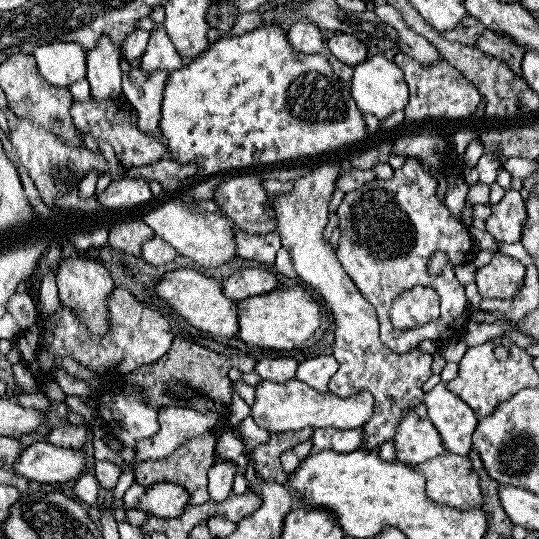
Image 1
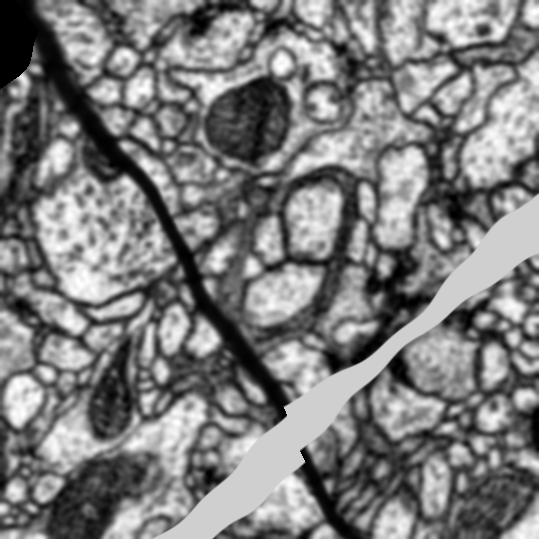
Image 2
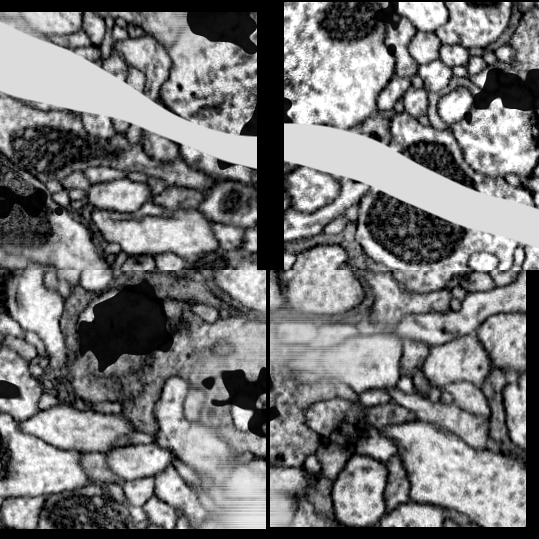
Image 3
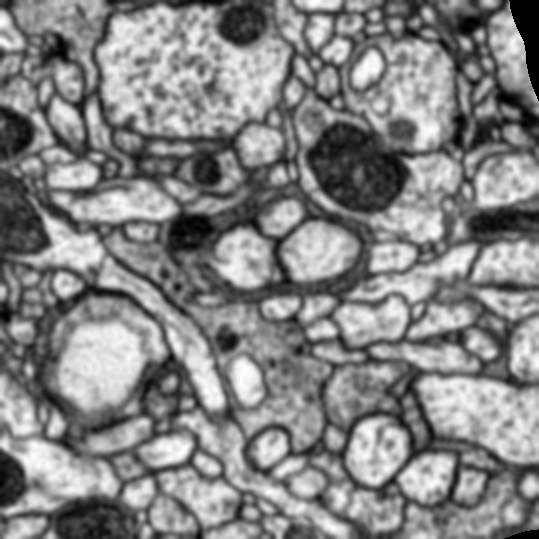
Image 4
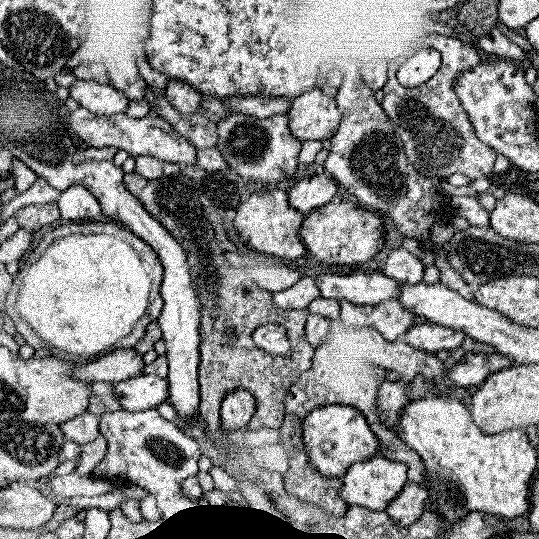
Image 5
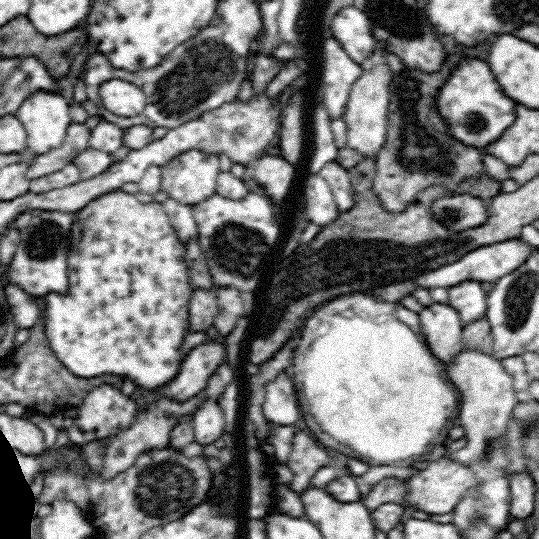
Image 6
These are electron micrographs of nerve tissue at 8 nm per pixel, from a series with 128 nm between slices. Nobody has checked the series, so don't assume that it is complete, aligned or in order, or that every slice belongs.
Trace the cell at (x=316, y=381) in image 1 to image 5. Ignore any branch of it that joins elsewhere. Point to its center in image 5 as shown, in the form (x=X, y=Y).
(x=299, y=298)

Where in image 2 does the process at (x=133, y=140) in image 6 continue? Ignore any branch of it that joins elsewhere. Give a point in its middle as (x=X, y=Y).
(x=170, y=116)

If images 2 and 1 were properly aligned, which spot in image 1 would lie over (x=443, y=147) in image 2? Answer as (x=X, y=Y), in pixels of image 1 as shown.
(x=372, y=440)

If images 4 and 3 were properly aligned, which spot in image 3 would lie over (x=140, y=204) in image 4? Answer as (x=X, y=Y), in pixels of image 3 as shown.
(x=169, y=233)

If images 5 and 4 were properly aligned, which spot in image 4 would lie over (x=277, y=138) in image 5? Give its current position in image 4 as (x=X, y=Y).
(x=245, y=168)

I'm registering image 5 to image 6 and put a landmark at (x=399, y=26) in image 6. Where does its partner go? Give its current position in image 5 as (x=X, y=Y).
(x=437, y=377)

